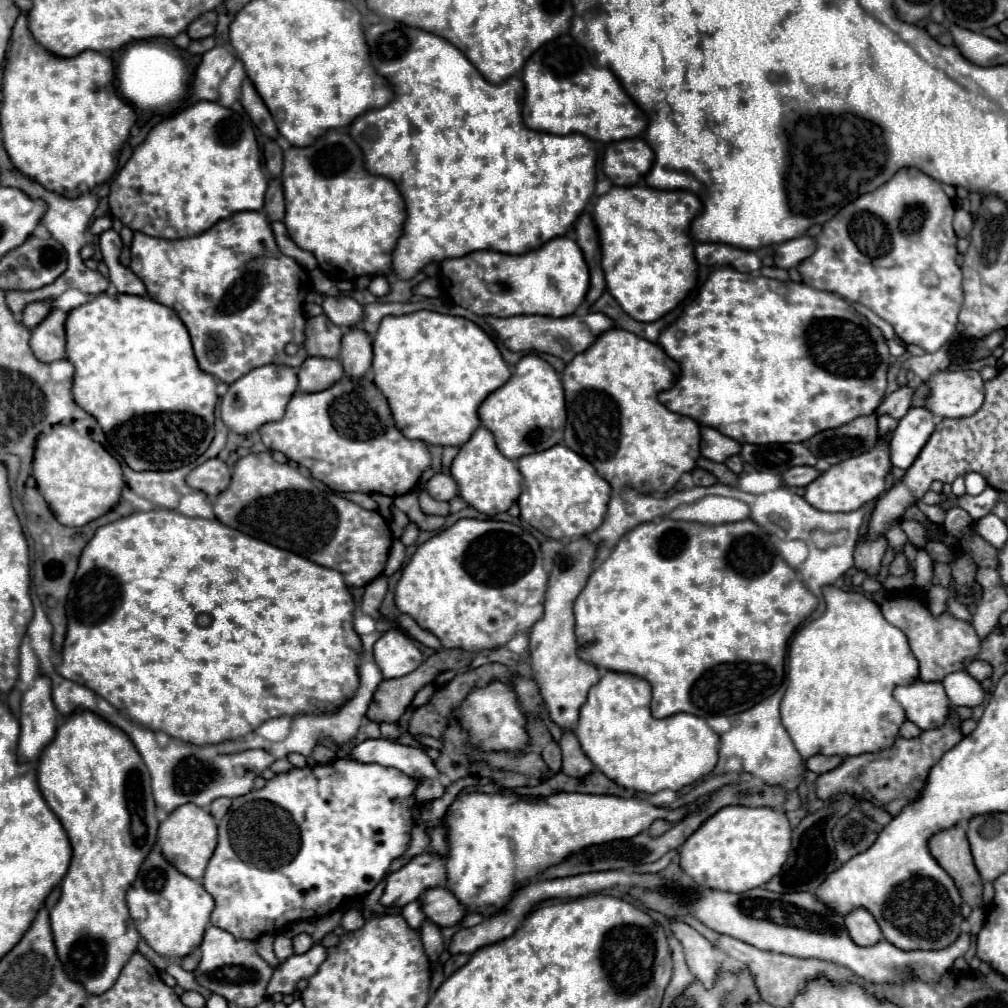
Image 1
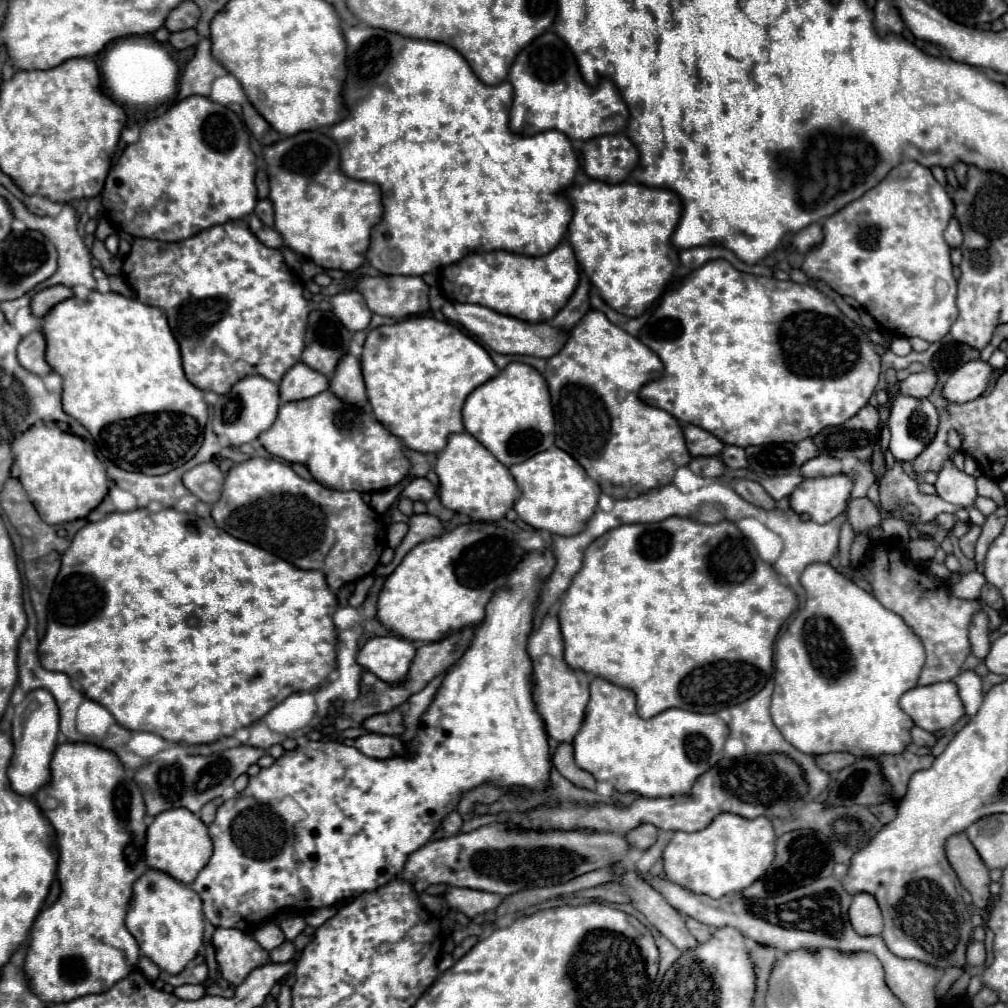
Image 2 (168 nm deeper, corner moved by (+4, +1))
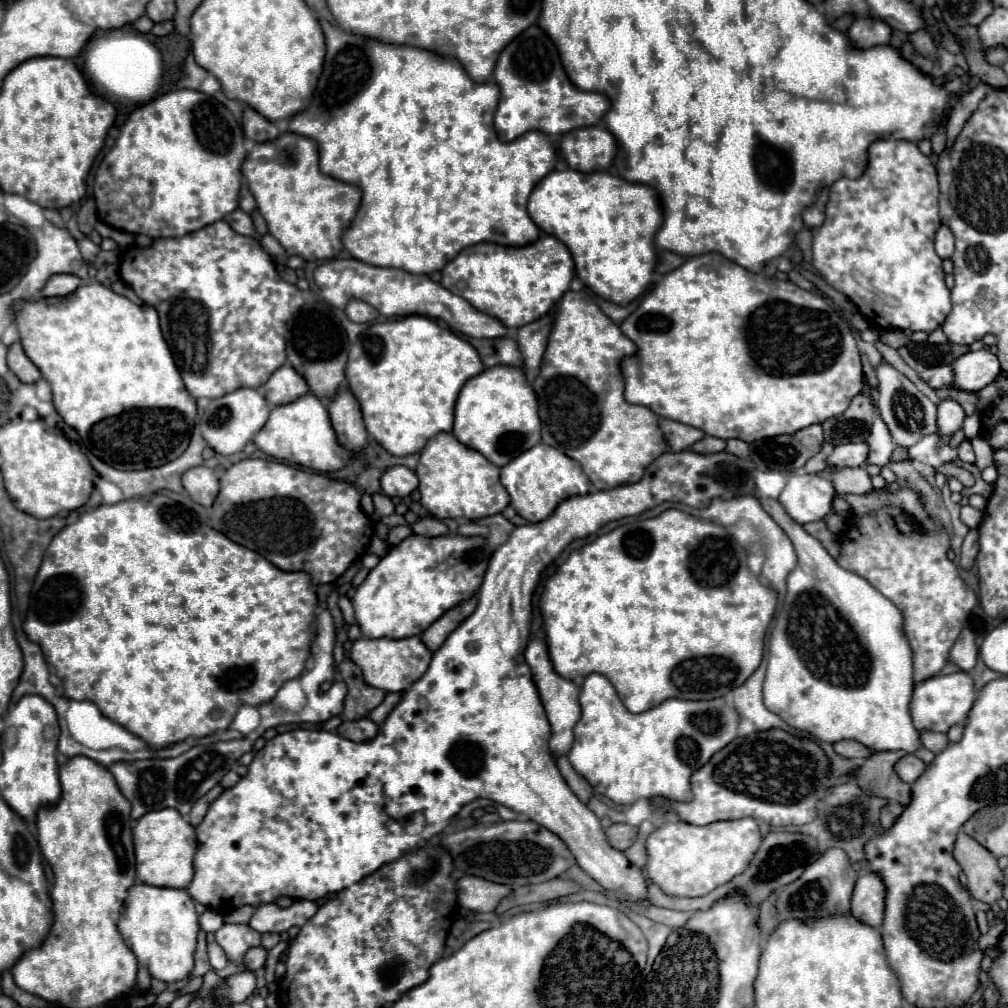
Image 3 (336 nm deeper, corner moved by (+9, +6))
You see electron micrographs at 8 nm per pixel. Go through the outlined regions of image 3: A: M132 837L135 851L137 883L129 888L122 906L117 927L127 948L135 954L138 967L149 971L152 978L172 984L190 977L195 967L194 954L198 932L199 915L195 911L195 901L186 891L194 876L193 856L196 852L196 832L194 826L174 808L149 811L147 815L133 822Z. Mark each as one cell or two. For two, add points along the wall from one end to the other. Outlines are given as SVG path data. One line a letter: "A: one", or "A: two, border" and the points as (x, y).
A: two, border (137, 882), (161, 886), (185, 889)

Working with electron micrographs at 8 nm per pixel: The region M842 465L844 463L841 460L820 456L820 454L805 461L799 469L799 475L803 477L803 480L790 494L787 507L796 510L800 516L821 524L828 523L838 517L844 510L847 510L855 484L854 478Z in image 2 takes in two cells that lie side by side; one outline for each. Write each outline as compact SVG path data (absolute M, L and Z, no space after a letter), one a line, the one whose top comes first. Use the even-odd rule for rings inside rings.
M818 454L817 457L813 457L801 465L799 475L803 479L837 475L837 473L845 470L845 467L842 467L842 465L844 463L841 460L834 459L834 457L820 456Z
M848 470L837 475L803 479L790 494L787 507L814 522L828 523L847 510L854 484Z

